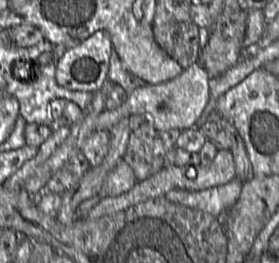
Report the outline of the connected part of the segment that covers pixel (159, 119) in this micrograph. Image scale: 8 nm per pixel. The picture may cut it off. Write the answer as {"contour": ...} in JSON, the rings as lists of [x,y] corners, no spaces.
{"contour":[[[199,63],[190,65],[177,77],[159,84],[146,84],[135,89],[118,108],[104,110],[96,119],[95,130],[110,130],[122,118],[134,114],[150,115],[158,130],[194,127],[210,99],[210,77]]]}

